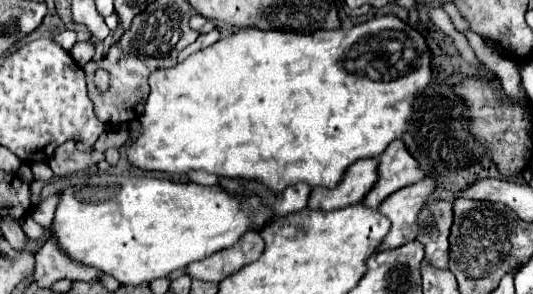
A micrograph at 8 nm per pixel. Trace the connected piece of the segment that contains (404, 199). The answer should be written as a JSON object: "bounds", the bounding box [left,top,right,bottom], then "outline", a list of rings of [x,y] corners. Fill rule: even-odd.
{"bounds":[379,176,439,250],"outline":[[[425,176],[417,184],[405,186],[381,202],[379,210],[391,220],[391,230],[389,236],[385,236],[379,250],[397,248],[417,238],[417,216],[427,204],[427,198],[437,190],[437,186],[439,184],[433,176]]]}

